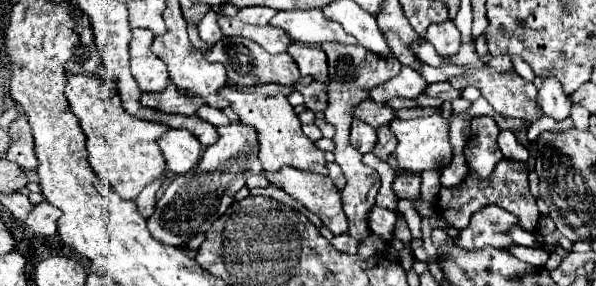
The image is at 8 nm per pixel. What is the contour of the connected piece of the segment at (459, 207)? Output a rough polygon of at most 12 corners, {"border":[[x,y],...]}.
{"border":[[500,160],[440,188],[438,216],[464,230],[484,206],[500,206],[536,232],[540,212],[524,162]]}

